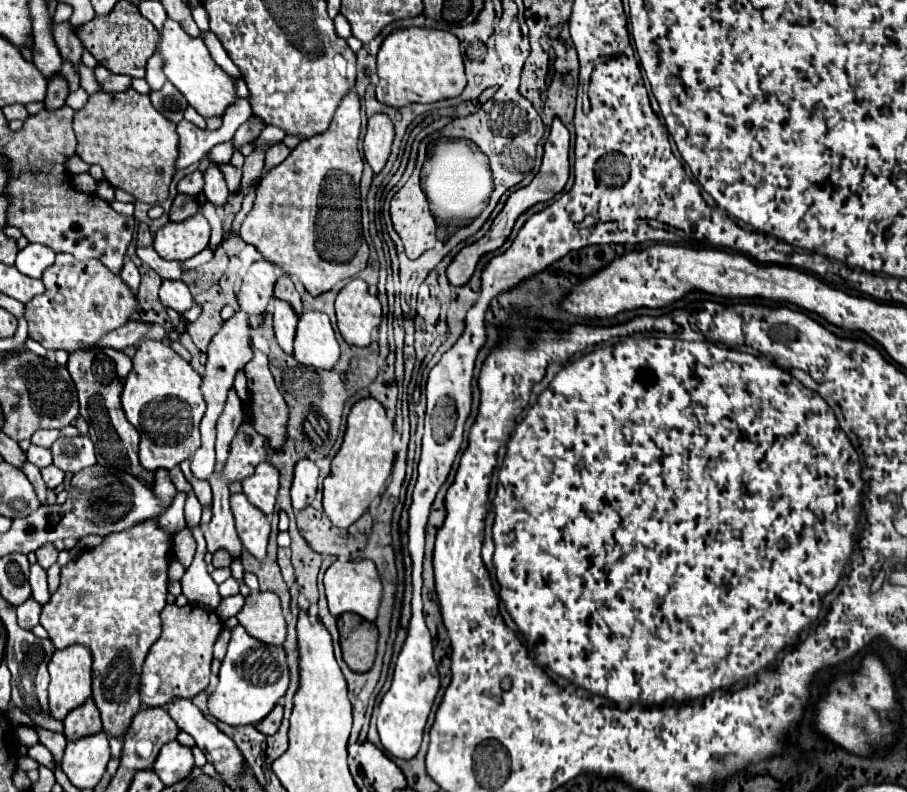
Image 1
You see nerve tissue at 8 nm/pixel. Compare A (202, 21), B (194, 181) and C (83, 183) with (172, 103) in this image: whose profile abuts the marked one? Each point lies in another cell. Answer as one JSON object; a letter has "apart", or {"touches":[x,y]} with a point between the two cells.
{"A":"apart","B":"apart","C":"apart"}

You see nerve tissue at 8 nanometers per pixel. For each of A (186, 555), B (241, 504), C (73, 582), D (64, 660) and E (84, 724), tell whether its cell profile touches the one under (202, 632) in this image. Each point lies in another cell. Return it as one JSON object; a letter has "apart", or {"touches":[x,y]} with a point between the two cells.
{"A":"apart","B":"apart","C":{"touches":[147,654]},"D":"apart","E":"apart"}

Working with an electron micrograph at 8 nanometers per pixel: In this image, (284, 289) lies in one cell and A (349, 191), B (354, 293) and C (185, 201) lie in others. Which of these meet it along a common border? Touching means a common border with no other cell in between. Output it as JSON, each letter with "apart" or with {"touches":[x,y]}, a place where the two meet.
{"A":{"touches":[294,281]},"B":"apart","C":"apart"}

